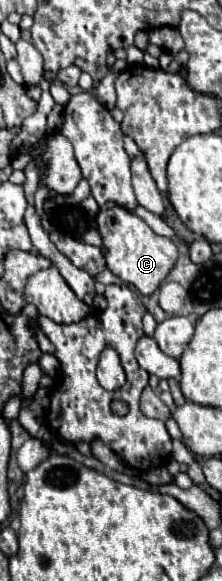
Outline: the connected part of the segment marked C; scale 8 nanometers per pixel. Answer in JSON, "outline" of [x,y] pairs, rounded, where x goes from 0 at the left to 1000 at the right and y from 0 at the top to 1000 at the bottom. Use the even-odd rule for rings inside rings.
{"outline":[[[500,358],[437,368],[446,399],[464,406],[464,441],[482,461],[563,489],[608,492],[644,509],[680,509],[797,451],[797,420],[770,410],[698,403],[653,379],[572,365],[563,358]]]}

